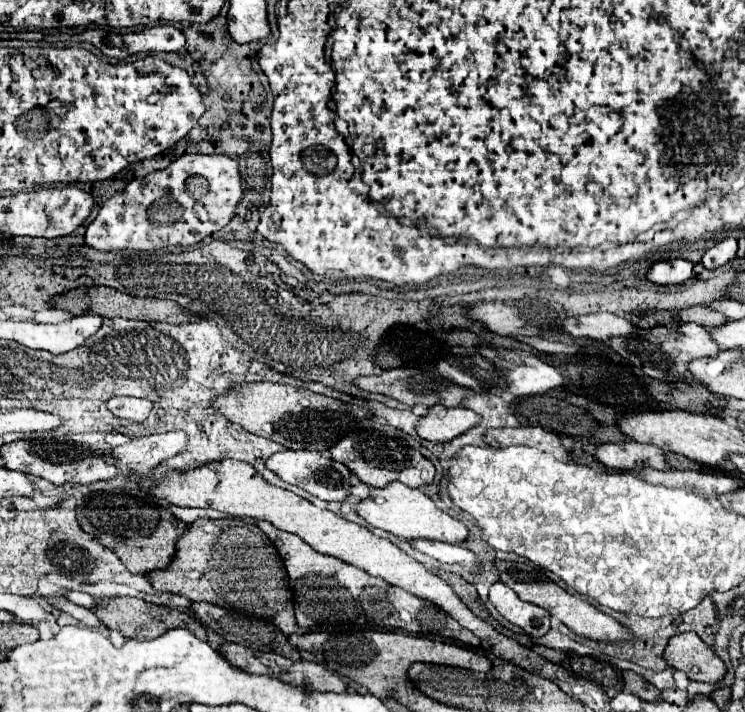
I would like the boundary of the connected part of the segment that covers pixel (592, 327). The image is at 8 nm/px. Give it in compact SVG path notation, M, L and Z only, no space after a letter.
M598 312L584 316L570 316L564 322L564 330L576 338L592 338L600 342L608 342L614 336L628 336L634 332L634 324L622 316Z

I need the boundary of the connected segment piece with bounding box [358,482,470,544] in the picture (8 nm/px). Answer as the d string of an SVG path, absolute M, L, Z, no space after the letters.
M392 482L386 488L372 488L372 496L358 504L358 514L374 528L382 528L404 540L424 538L424 540L440 540L448 544L462 544L470 536L470 530L466 528L464 522L436 508L436 504L422 490L410 488L402 482Z

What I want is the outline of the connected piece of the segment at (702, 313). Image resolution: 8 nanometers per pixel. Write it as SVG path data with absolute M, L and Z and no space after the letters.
M692 306L692 308L686 308L686 310L680 310L678 312L680 320L682 322L696 322L700 326L706 326L706 328L716 328L716 326L722 326L724 322L728 322L728 318L712 308L706 308L706 306Z

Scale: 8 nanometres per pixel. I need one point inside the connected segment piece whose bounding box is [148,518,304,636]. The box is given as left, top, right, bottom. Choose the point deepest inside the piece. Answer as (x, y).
(231, 562)

